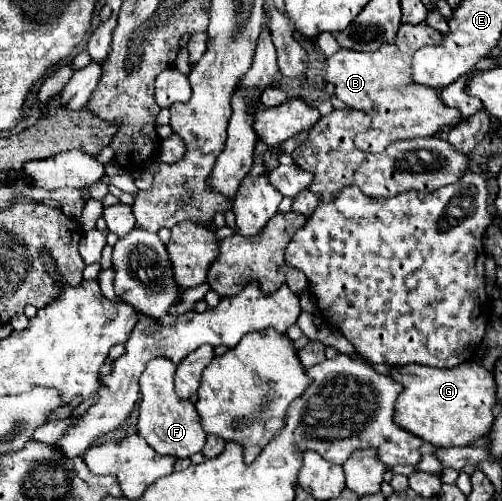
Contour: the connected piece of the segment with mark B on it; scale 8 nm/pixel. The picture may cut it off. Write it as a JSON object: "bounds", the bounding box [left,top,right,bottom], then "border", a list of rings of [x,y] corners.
{"bounds":[324,42,460,152],"border":[[[392,42],[392,44],[382,44],[376,52],[354,52],[354,50],[340,50],[334,56],[328,58],[328,66],[324,72],[324,80],[334,86],[334,96],[342,100],[348,108],[358,108],[370,116],[370,128],[362,132],[356,138],[356,148],[364,152],[380,152],[384,146],[396,142],[396,140],[406,140],[406,138],[416,138],[416,136],[434,136],[442,126],[454,126],[460,118],[456,110],[444,106],[440,102],[440,96],[436,90],[426,88],[426,86],[416,86],[408,82],[408,62],[412,60],[412,50],[404,42]]]}

